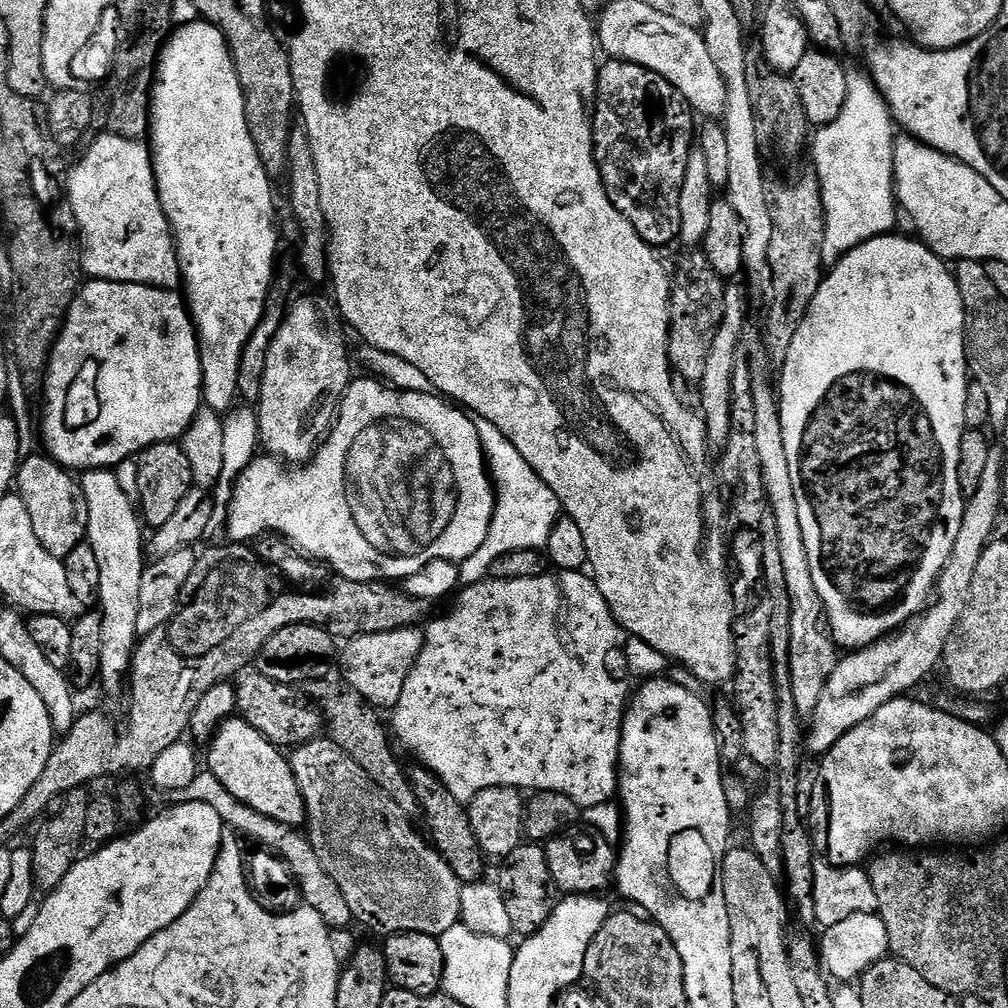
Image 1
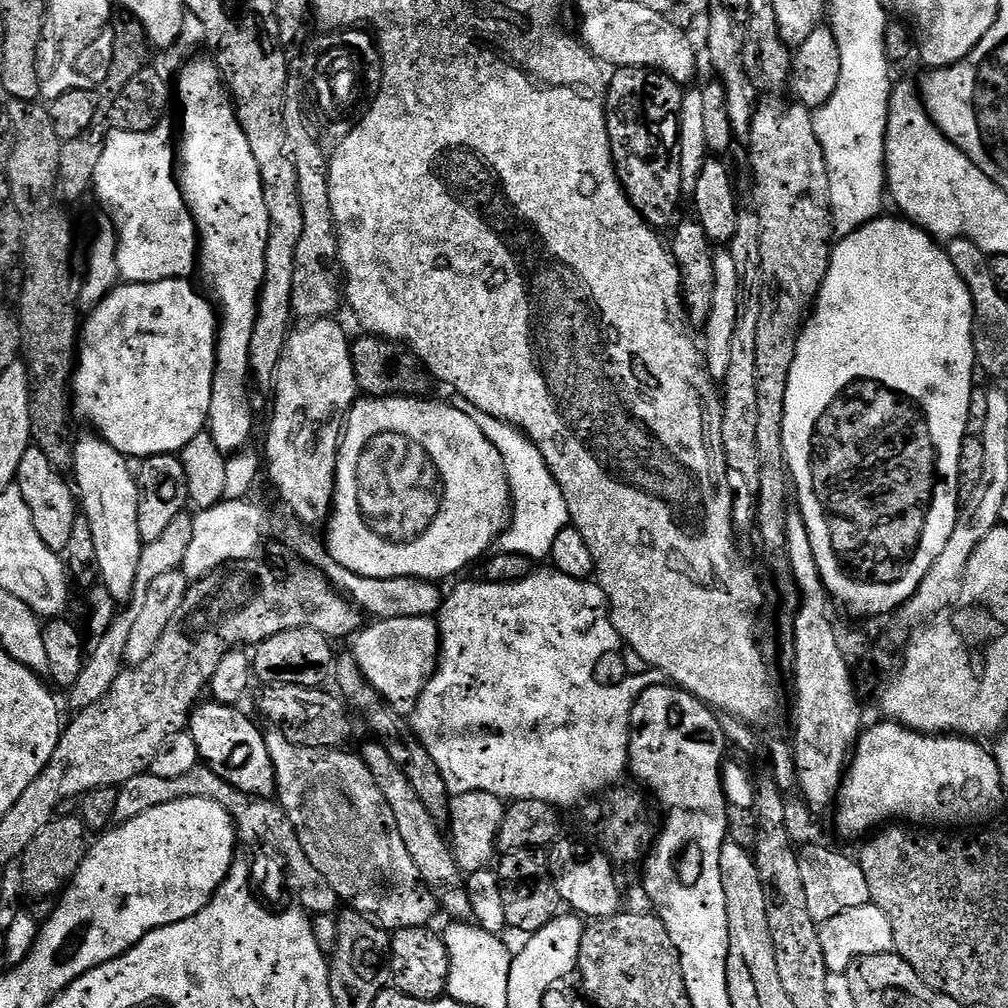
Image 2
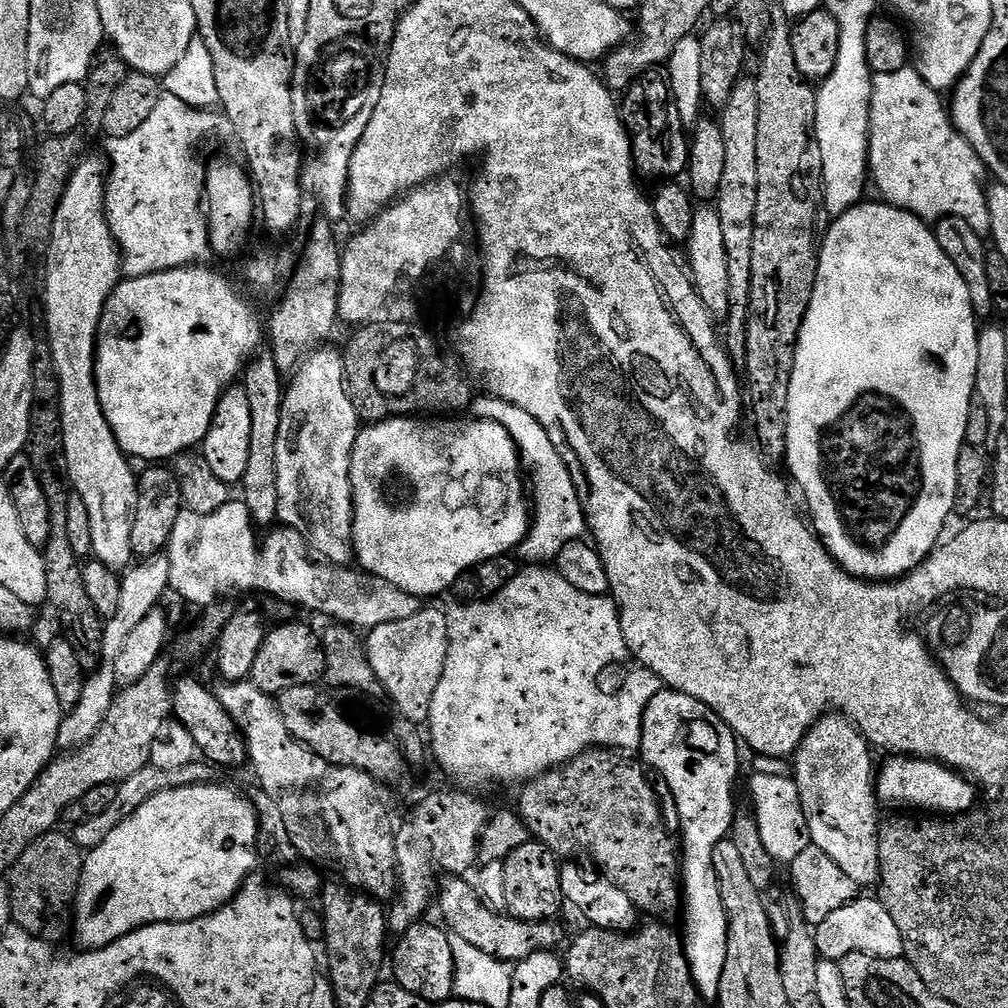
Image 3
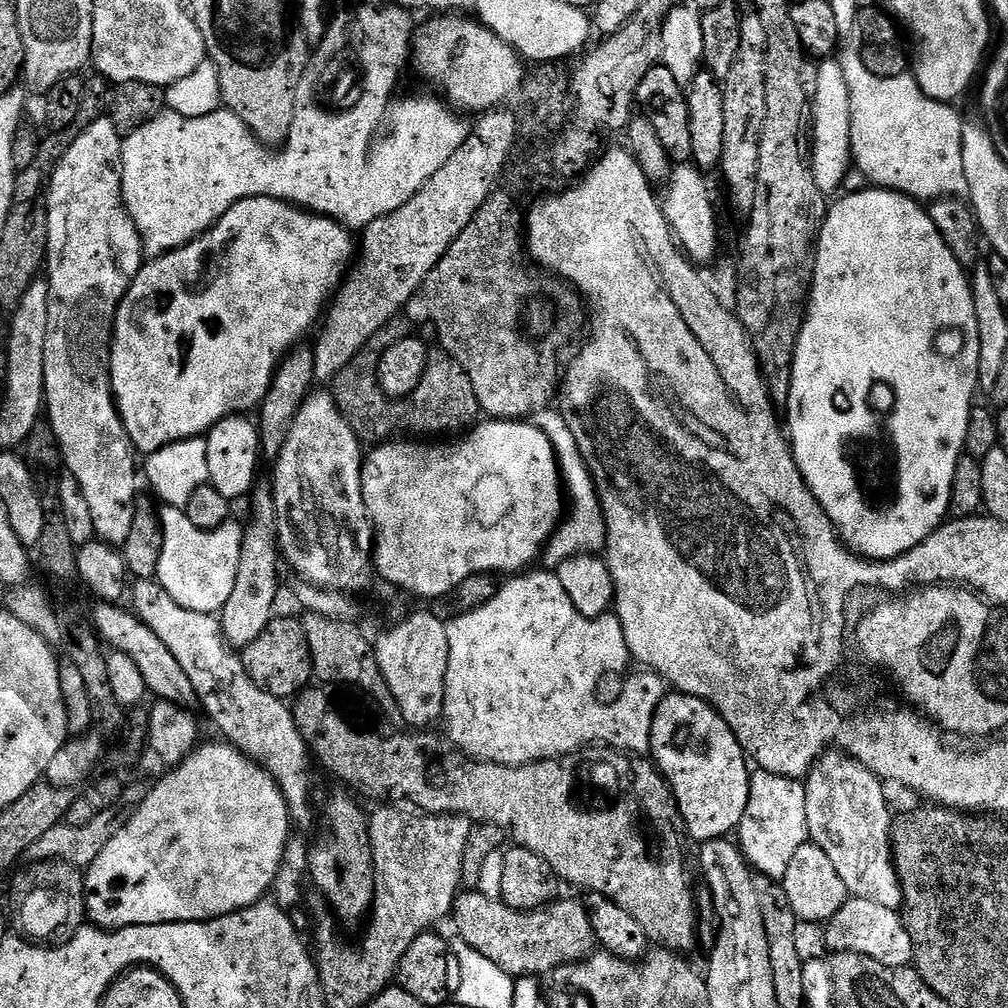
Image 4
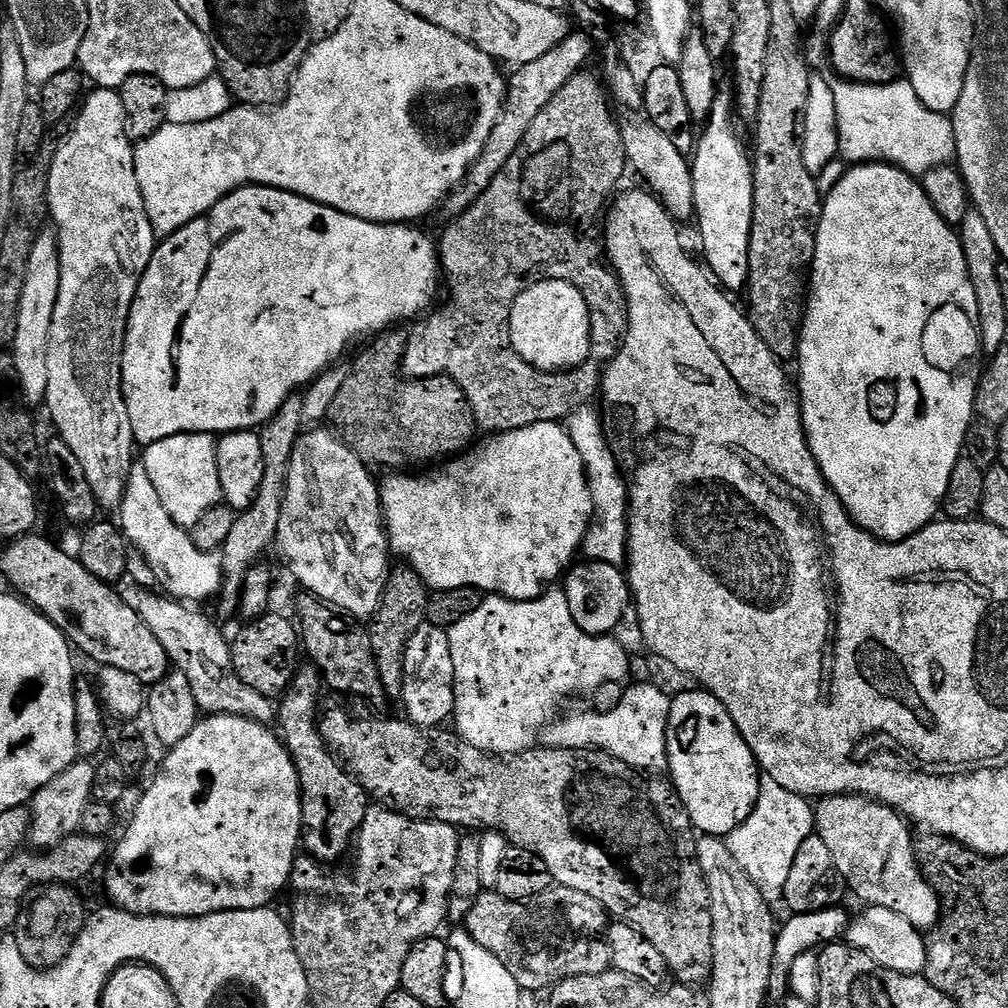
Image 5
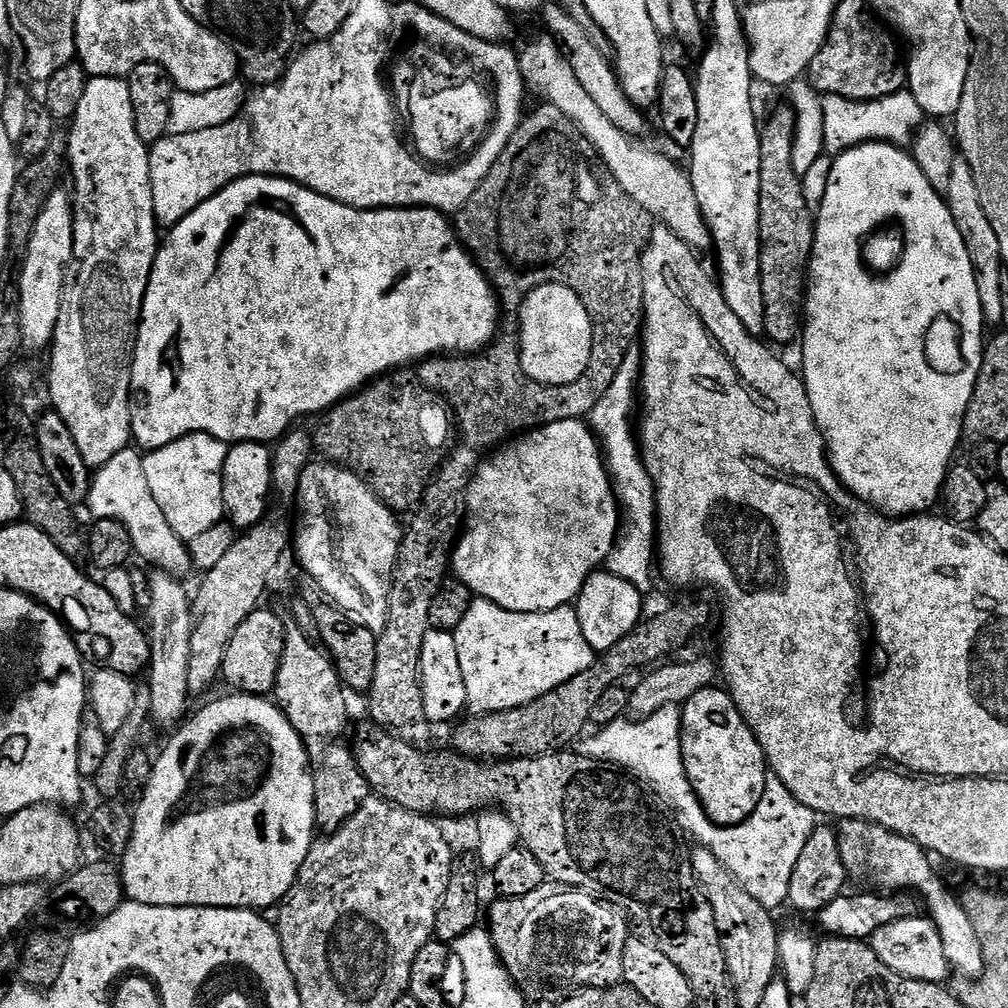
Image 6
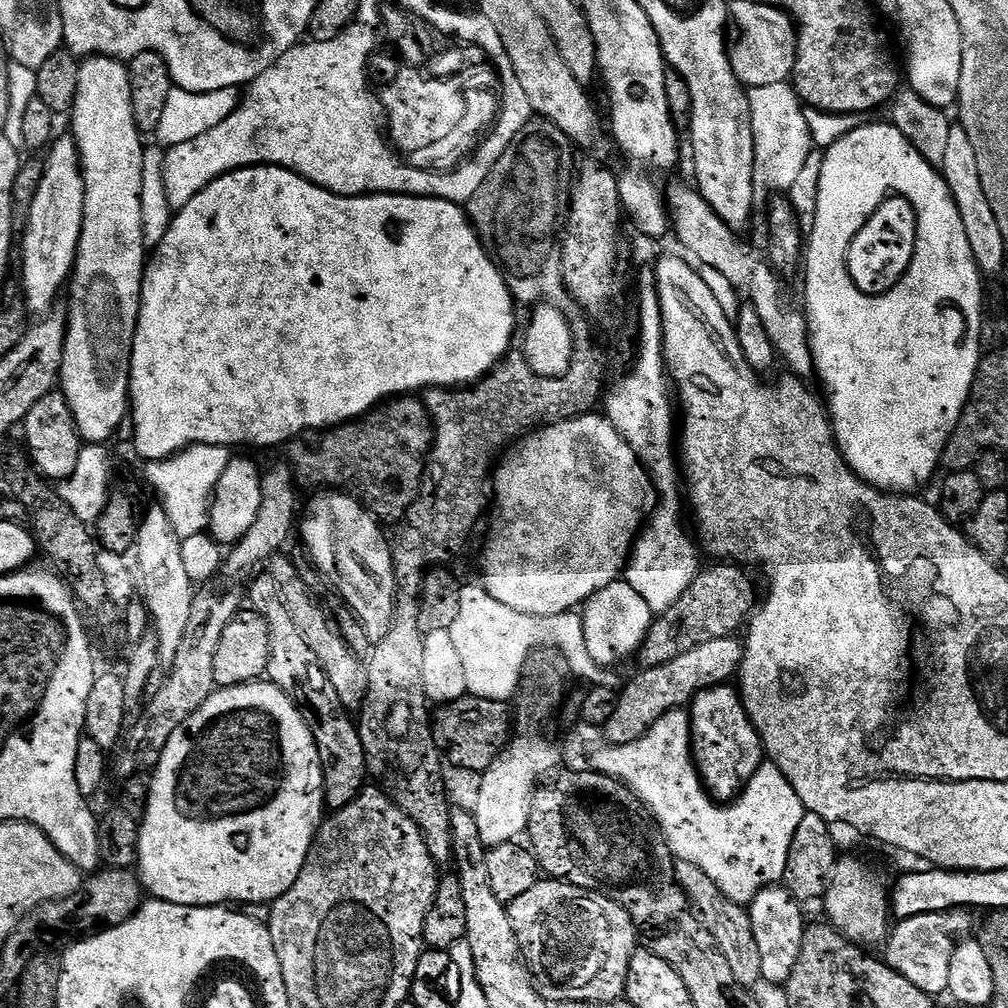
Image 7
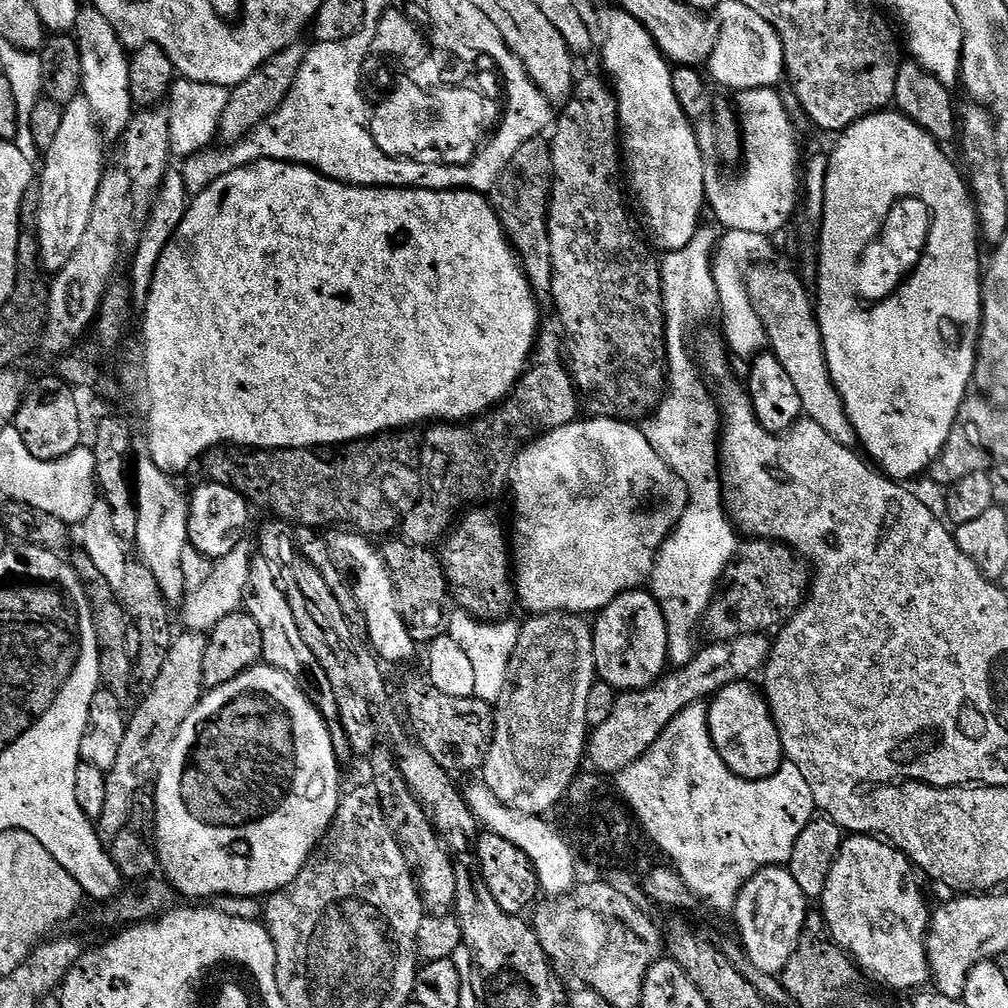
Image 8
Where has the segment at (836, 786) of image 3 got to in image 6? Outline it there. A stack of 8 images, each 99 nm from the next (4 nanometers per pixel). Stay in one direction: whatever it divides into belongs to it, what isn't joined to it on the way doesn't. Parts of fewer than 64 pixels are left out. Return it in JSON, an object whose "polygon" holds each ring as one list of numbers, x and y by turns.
{"polygon":[[869,820,839,821,838,835,844,871,851,879,853,876,864,883,861,885,888,894,905,890,915,894,922,901,923,907,924,904,928,907,927,915,936,933,942,938,949,969,964,978,978,978,984,973,984,955,978,936,974,934,974,926,961,906,957,893,952,893,932,869,933,861,923,848,919,848,910,838,886,830,886,826,872,824]]}

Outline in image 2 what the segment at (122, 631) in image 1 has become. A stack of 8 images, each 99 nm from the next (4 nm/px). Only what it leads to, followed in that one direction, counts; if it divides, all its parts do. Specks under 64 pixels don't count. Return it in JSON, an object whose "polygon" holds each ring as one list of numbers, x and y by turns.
{"polygon":[[87,435,81,440,79,437,74,444,74,488,82,501,83,519,90,522,90,530,94,533,102,587,110,590,117,602,124,602,136,592,138,558,142,547,138,534,138,486,133,469,128,469,129,457,114,450,114,446,100,439,99,435]]}

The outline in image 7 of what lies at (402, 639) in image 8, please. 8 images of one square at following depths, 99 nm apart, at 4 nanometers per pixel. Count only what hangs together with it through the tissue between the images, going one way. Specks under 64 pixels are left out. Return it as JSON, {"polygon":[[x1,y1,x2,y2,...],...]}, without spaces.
{"polygon":[[320,490,308,504,308,509,303,509,302,519,298,524,298,536,304,539,308,552,312,555,314,563,320,567,320,572,328,576,330,583,336,587,336,592,341,596,343,603,351,609,353,615,360,620,366,634,372,642,379,642,386,638,392,626,394,610,396,609,396,571,392,561,393,545,384,537,381,521,377,520,355,495,339,490]]}

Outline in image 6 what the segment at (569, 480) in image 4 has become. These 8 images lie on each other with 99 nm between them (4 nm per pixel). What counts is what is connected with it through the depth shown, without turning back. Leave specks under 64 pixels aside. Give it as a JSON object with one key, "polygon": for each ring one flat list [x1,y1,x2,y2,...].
{"polygon":[[633,346,631,350,626,354,626,362,622,362,622,370,618,370,618,374,614,374,614,382,610,386,610,390,606,390,606,394,602,394,602,402,598,402,598,406,594,406,594,410,592,411,592,415,590,417,590,427,593,432,596,434,596,439,600,441,600,446,602,449,602,455,608,465,608,470,612,478,613,485,616,489,616,499,618,501,619,507,622,509,623,519,626,521,628,519,628,525,626,523,623,525,622,534,617,535,616,544,613,545,610,550,610,554,608,555,608,562,606,565,607,571,613,572,615,576,618,578,622,578,626,582,630,582,630,586,634,586,637,588,641,594,648,594,648,591,652,588,652,572,654,576,654,565,658,560,658,549,654,543,656,539,656,488,652,484,652,479,650,478,650,474,644,468,644,459,640,456,640,446,637,440,637,437,634,435,634,420,632,416,632,407,637,407,638,404,638,381,640,379,640,361,642,359,642,352,639,347]]}

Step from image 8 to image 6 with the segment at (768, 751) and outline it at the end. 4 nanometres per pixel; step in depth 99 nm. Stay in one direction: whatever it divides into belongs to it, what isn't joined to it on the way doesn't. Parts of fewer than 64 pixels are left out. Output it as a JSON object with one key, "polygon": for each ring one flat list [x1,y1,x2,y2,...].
{"polygon":[[713,686,698,690,691,696,680,714,680,750,684,759,684,769,692,789,696,791,704,812,716,824,742,824,754,813,764,793,766,782,770,779,770,769,764,759,762,746,754,738,750,726,744,721,744,715,734,706,731,696,723,687]]}

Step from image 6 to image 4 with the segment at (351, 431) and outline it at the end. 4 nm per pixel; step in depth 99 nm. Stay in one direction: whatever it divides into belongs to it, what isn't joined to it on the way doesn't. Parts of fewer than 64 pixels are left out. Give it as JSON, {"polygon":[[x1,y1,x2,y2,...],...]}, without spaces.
{"polygon":[[397,318,393,320,387,328,378,330,378,334,374,334,374,338,370,338,370,342,360,353,357,354,357,356,354,358,354,362,350,362,350,366,346,366,338,375,336,375,334,381,334,387,336,387,336,389,334,389,336,404,338,407,340,407,340,413,342,413,342,415,346,418,346,422,356,431,356,435,360,437,361,441,368,442,368,440,372,440,371,442,388,442,393,439,394,434,404,434,400,432,413,432,413,434,416,435,413,437,416,438,440,438,443,437,440,436,443,434,443,432,452,432,448,434,463,433,465,430,471,429,473,425,475,425,477,421,481,419,482,413,480,411,480,403,478,402,478,394,474,394,474,382,470,382,470,374,466,374,466,370,462,370,462,366,455,360,455,358,448,355,448,353,443,350,437,351,437,356,435,356,435,354,429,355,428,365,424,368,424,376,420,380,420,385,417,386,417,388,415,388,410,395,403,398,393,398,384,395,384,392,381,390,378,383,377,358,384,355,384,352,388,349,389,344,394,344,398,338,404,338,409,335,407,326,409,327,409,325,405,323,403,319]]}

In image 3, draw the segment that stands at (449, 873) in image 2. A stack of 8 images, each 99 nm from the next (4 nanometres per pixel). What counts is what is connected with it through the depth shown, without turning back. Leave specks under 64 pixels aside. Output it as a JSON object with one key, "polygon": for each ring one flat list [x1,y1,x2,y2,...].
{"polygon":[[448,874,443,877,444,881,439,881,438,892,440,888,440,916,443,927,447,929,451,935,464,939,470,942,470,946,475,946,477,950,482,950,482,954,490,954,496,960,505,962,519,962,525,960,532,952,551,952,559,949,559,944,565,943,564,932,559,928,559,923,556,922,541,922,539,924,528,924,524,920,515,920,514,917,505,914,504,912,495,912,493,908,489,908,484,903,483,896,479,891,468,881,468,878,461,878,456,874]]}

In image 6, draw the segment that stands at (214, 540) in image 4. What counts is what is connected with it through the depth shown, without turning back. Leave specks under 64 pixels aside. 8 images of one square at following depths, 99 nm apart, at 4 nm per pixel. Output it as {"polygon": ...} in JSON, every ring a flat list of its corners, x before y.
{"polygon":[[129,446,114,454,110,462,95,469,86,509,88,508,93,521,117,520,118,523,124,524,137,557,149,560,150,563,156,564,152,566,159,566,171,576,184,578,187,572,193,571,187,543,180,540,163,517,162,509,154,500,149,483,146,482,143,460,144,456,135,447]]}

